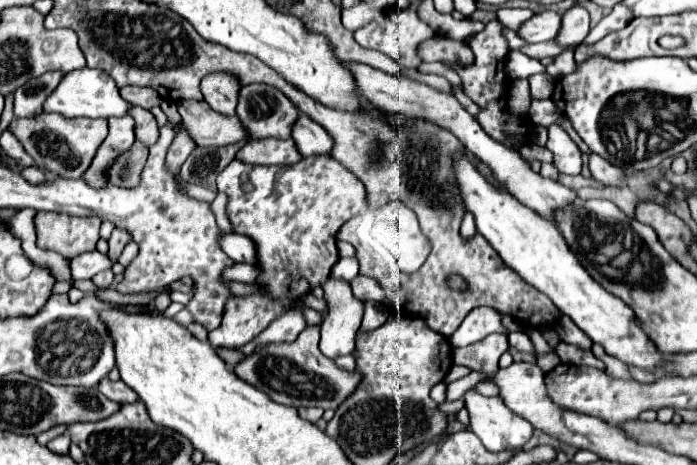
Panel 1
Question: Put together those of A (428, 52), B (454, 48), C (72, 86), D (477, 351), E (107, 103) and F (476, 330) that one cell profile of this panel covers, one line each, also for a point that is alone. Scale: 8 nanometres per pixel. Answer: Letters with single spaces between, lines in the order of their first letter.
A B
C E
D
F

